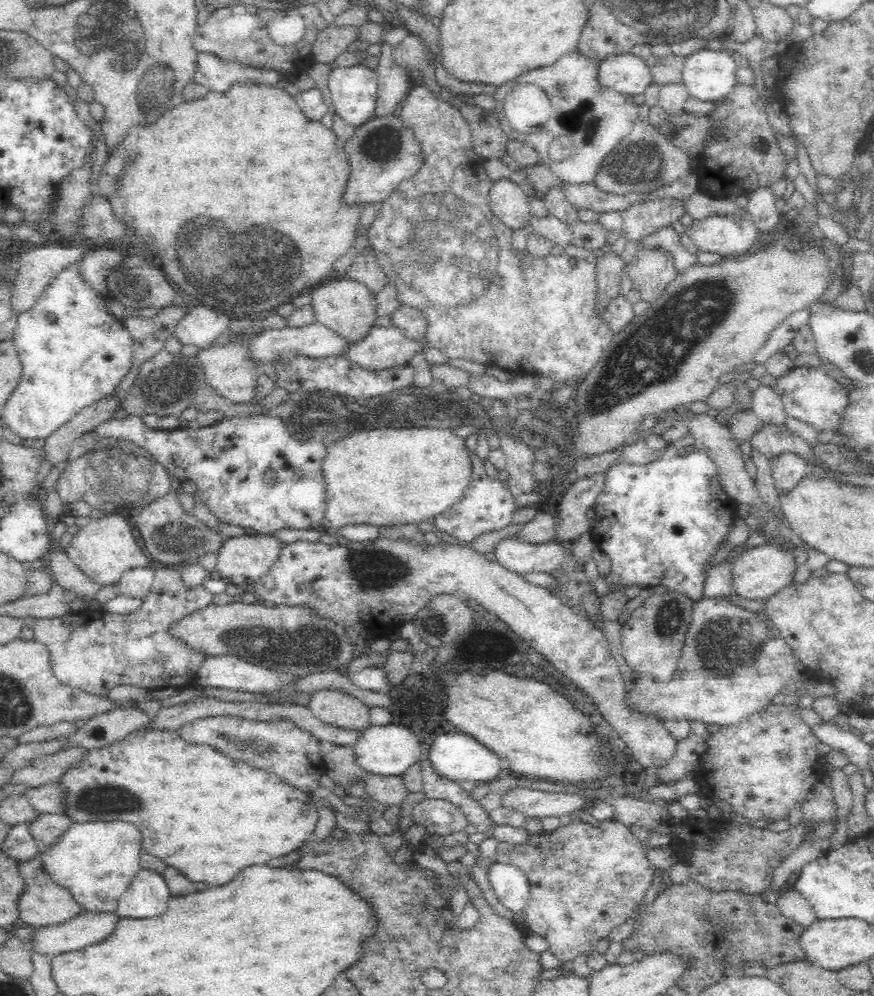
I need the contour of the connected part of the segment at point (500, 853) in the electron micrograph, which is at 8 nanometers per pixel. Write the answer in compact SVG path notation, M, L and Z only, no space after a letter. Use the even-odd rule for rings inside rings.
M610 819L593 826L583 821L559 826L554 831L534 834L524 844L509 844L499 841L496 850L497 862L511 863L522 869L530 883L529 901L523 908L526 932L538 934L549 942L548 950L573 968L580 953L590 954L596 944L620 924L625 924L633 911L642 903L646 891L652 886L656 868L650 864L630 825Z

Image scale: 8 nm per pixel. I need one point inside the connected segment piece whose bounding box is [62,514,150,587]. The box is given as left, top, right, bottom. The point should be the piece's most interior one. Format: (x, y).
(104, 548)

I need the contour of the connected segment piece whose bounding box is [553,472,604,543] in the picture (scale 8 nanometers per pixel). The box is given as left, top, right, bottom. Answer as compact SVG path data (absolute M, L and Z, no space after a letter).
M602 473L583 477L570 488L556 506L556 516L553 522L553 541L565 542L588 533L593 525L593 519L587 518L588 508L596 502L598 493L602 490L604 477Z

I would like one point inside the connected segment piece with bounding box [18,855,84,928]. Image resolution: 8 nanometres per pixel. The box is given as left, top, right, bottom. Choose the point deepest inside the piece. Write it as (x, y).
(46, 902)

